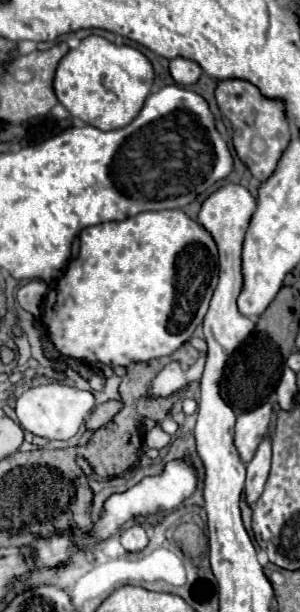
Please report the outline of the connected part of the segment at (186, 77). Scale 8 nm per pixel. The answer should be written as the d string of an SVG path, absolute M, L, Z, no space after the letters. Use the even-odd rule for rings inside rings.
M178 57L178 59L172 59L170 61L170 75L180 85L192 85L202 75L202 69L200 69L200 65L196 61Z

